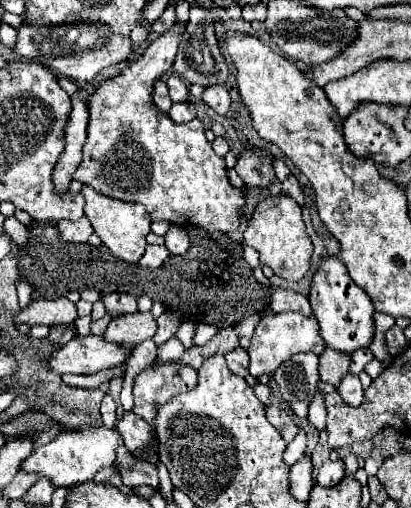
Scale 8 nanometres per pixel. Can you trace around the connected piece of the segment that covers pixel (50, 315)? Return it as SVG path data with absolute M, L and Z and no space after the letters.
M67 298L57 300L33 300L29 308L21 310L17 316L17 324L27 322L29 326L45 324L45 326L69 326L77 320L77 308Z

